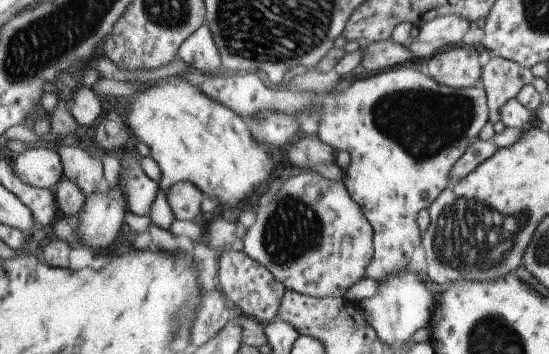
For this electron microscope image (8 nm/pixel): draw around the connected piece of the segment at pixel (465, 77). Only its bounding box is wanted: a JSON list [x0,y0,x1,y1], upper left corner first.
[427,44,480,89]

